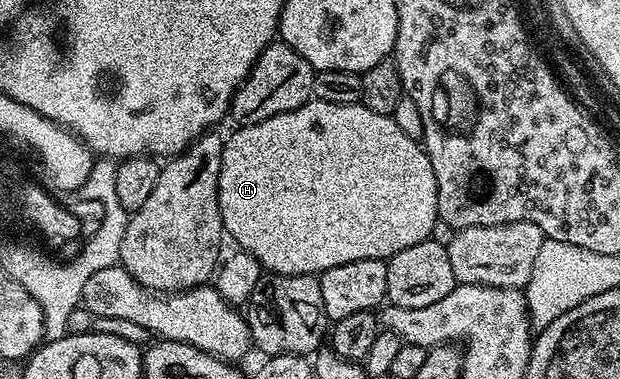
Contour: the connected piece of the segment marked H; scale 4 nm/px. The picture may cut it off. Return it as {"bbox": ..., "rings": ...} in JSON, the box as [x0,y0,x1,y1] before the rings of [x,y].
{"bbox":[219,101,439,276],"rings":[[[310,101],[305,103],[301,108],[297,108],[293,112],[281,112],[277,116],[269,116],[269,120],[261,120],[261,124],[253,124],[252,126],[241,126],[234,131],[236,134],[227,134],[223,151],[221,152],[221,172],[219,173],[219,207],[221,208],[221,220],[223,221],[223,229],[226,237],[231,238],[236,243],[238,249],[251,254],[263,267],[264,271],[272,274],[314,274],[316,276],[323,273],[329,268],[337,268],[337,264],[349,264],[353,260],[373,260],[374,258],[388,259],[397,252],[401,252],[401,248],[413,248],[413,244],[421,244],[428,241],[432,237],[431,234],[437,227],[439,222],[439,209],[437,208],[437,176],[433,176],[433,164],[429,164],[429,156],[426,150],[416,139],[405,136],[405,132],[401,132],[401,128],[397,128],[394,117],[390,114],[382,114],[381,112],[373,112],[365,105],[354,106],[353,104],[325,104],[324,102]]]}

